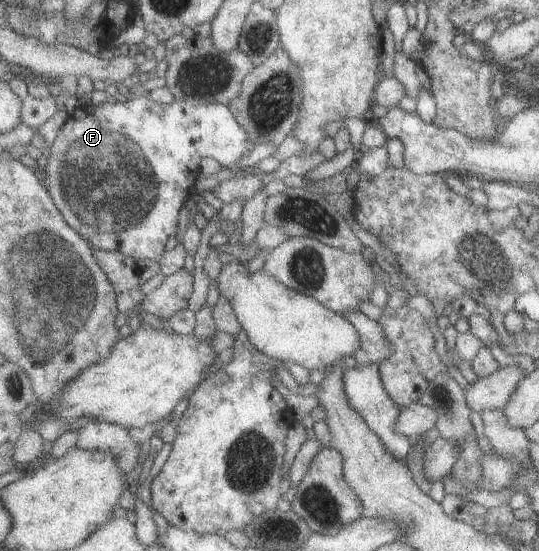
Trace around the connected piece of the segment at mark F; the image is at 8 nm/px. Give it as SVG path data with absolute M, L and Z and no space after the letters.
M128 97L126 102L101 103L98 107L93 103L77 105L73 113L69 115L69 119L59 130L56 140L51 145L52 153L47 158L48 166L44 171L46 183L50 187L51 194L55 197L56 203L63 211L66 219L88 241L95 247L106 251L119 251L128 257L138 259L153 259L160 261L162 256L166 254L167 242L177 236L179 232L179 216L181 210L185 208L192 195L195 193L195 182L197 178L203 174L203 160L207 160L207 156L216 159L222 166L229 166L239 163L243 156L249 154L255 146L253 138L251 138L248 130L238 121L230 105L221 103L190 103L183 99L177 99L173 104L161 104L155 102L151 97Z

